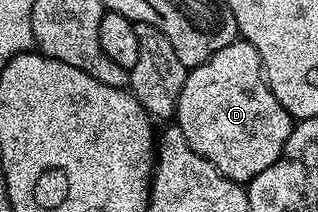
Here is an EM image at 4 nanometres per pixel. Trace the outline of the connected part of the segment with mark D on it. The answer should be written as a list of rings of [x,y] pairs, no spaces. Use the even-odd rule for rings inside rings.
[[[242,38],[188,71],[174,119],[194,152],[201,154],[222,176],[244,186],[281,158],[293,127],[292,116],[267,85],[257,50]]]

